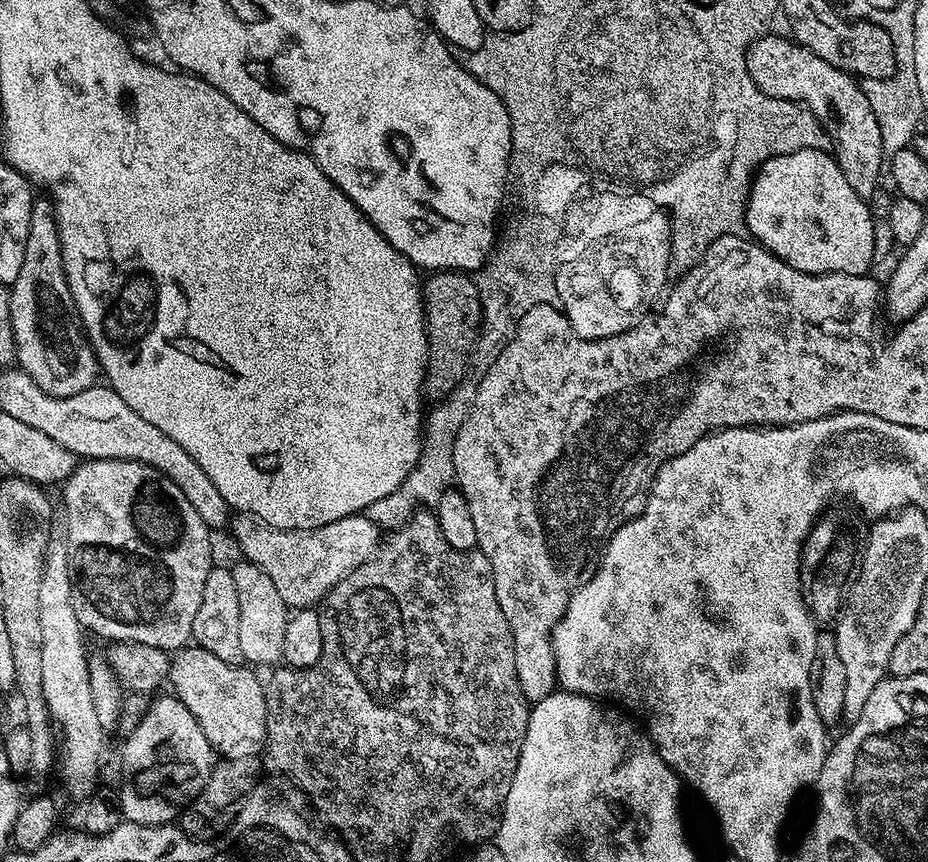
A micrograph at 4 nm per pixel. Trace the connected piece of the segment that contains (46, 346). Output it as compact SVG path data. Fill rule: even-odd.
M37 199L32 205L30 234L26 234L26 254L22 257L22 271L18 273L18 278L14 278L8 297L10 298L10 322L14 330L16 347L15 363L27 366L26 370L35 378L41 390L51 396L66 398L93 387L98 380L98 361L92 345L88 342L88 337L84 335L80 316L76 313L76 303L70 294L70 286L66 282L56 229L56 214L47 199Z

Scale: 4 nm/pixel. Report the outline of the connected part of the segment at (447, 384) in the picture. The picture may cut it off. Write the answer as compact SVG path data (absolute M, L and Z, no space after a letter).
M436 270L431 273L432 276L423 281L422 284L422 295L424 297L424 315L426 317L426 327L428 329L428 371L424 377L424 387L427 395L432 396L448 396L460 383L464 380L464 375L469 375L470 372L470 361L473 352L476 350L476 341L480 339L482 335L482 305L480 302L480 288L469 283L466 272L459 270Z

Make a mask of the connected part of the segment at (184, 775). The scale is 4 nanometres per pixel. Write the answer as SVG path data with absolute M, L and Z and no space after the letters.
M160 694L155 697L148 705L148 713L142 718L142 722L138 722L138 726L123 741L124 743L124 785L118 788L118 801L120 811L125 821L134 824L167 824L175 821L181 815L180 803L184 799L194 798L208 783L208 779L212 777L212 769L214 767L214 749L210 746L210 742L206 738L206 734L202 734L202 726L198 726L198 722L194 718L194 714L190 714L190 710L186 710L186 706L175 694Z

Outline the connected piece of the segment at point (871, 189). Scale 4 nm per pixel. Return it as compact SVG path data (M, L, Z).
M765 34L759 36L749 46L746 54L746 70L754 86L758 86L758 90L762 90L762 94L770 98L789 100L808 108L834 141L836 161L846 182L850 182L850 187L854 189L854 194L858 194L863 200L871 201L877 195L876 187L880 184L880 175L883 177L886 172L886 153L882 146L882 130L878 126L878 118L874 118L874 106L870 106L867 91L863 87L860 89L861 81L852 73L830 66L830 62L818 58L818 54L814 54L808 48L803 48L795 39L785 36Z

